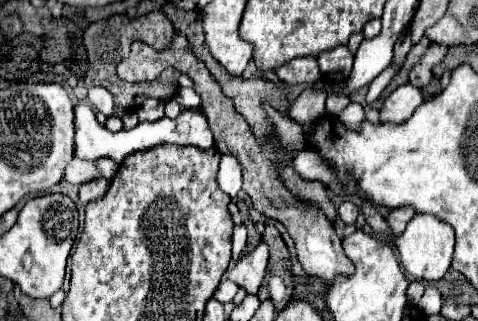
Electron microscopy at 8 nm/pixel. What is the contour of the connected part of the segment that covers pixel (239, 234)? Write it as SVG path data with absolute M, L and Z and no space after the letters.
M238 226L234 228L234 236L232 236L232 260L240 258L244 246L246 246L246 228Z

